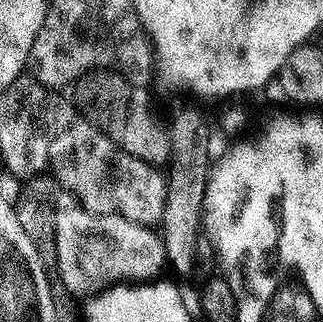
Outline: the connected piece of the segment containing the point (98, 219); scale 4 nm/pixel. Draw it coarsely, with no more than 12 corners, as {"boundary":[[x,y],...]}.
{"boundary":[[71,207],[56,215],[56,268],[83,299],[148,283],[155,228]]}

